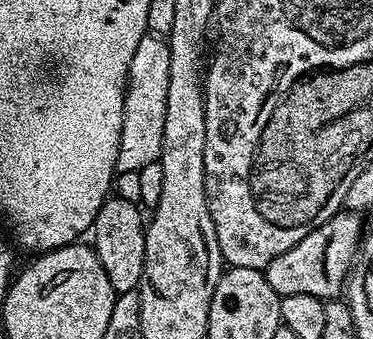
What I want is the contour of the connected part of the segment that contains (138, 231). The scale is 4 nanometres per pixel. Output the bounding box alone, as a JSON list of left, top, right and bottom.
[90,196,146,294]

